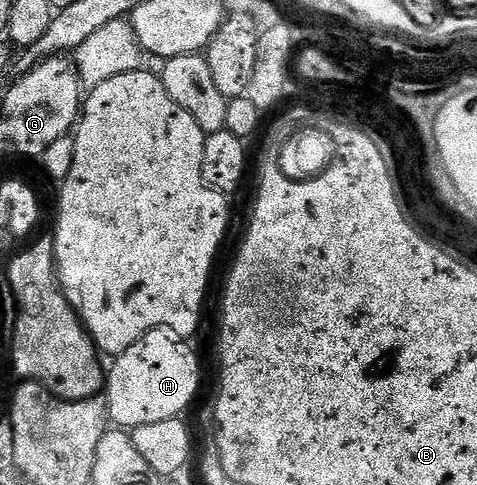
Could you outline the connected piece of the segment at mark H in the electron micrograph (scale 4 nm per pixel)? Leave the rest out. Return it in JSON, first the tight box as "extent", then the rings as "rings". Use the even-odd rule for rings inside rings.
{"extent":[105,330,199,428],"rings":[[[151,330],[112,361],[115,363],[106,371],[105,397],[110,421],[116,427],[134,428],[186,415],[199,390],[199,358],[191,345],[188,339],[172,330]]]}

